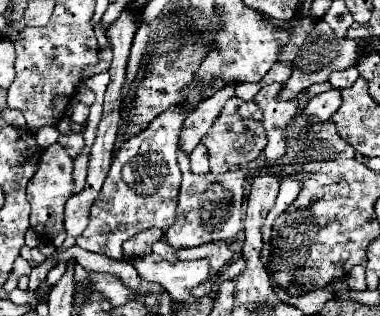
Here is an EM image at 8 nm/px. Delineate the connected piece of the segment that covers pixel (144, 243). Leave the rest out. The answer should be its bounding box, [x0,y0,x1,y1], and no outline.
[123,228,163,260]

